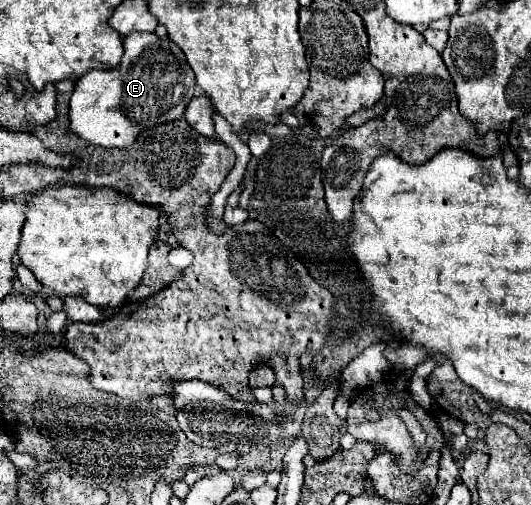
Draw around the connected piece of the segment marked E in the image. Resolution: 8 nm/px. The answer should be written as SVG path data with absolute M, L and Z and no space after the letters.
M133 31L123 39L123 47L125 55L119 67L111 71L91 71L83 75L75 85L75 93L71 95L69 127L87 143L117 149L131 147L131 143L137 141L137 133L167 121L181 119L187 103L195 97L195 75L187 65L183 51L179 51L175 43L171 43L169 39L159 39L155 33Z

